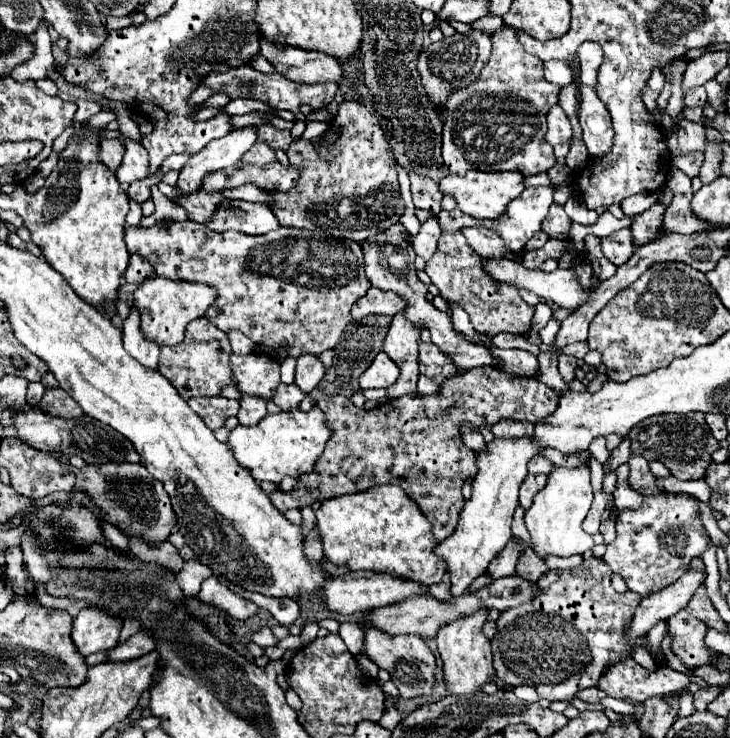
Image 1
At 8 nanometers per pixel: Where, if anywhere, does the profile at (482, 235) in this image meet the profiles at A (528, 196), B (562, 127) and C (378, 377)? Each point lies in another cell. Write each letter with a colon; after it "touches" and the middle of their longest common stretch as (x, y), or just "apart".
A: touches (498, 235)
B: apart
C: apart

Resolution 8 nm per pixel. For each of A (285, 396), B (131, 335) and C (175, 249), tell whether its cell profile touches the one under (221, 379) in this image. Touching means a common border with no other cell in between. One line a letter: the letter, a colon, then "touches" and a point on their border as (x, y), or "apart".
A: apart
B: touches (158, 357)
C: touches (214, 324)

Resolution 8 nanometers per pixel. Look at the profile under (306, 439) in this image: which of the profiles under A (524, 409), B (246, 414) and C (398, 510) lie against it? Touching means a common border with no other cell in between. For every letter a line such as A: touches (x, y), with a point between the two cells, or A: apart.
A: touches (327, 441)
B: touches (254, 424)
C: apart

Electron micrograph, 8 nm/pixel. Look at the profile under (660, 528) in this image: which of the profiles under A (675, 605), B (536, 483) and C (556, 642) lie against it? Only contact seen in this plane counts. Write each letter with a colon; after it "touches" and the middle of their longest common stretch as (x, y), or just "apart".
A: touches (667, 585)
B: apart
C: touches (606, 565)

